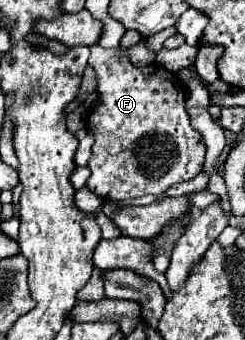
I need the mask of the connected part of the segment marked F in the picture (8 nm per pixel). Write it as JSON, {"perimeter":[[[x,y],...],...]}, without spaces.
{"perimeter":[[[99,44],[91,46],[89,64],[95,70],[99,94],[97,104],[87,112],[85,118],[89,132],[93,132],[95,136],[93,152],[87,164],[87,168],[91,170],[91,178],[87,180],[89,190],[103,200],[139,198],[145,194],[159,196],[173,184],[195,178],[203,170],[205,142],[203,136],[191,126],[189,114],[185,110],[185,87],[178,76],[159,64],[137,68],[129,62],[129,56],[123,48],[105,50]]]}

